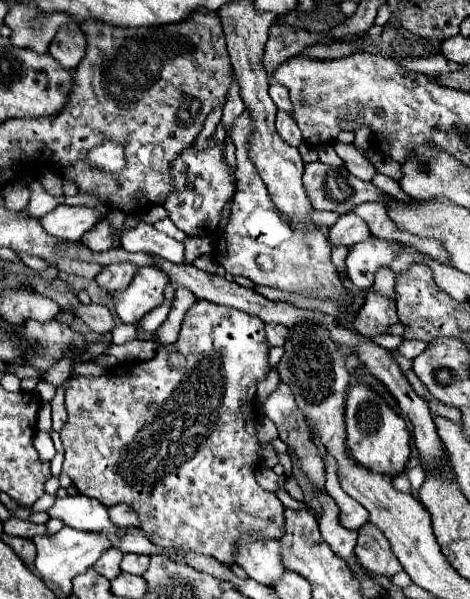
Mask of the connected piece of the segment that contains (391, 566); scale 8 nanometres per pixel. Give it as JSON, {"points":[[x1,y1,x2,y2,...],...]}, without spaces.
{"points":[[364,524,358,530,358,544,354,554,360,566,376,576,392,578,396,572,402,572,402,564,394,556,386,536,372,524]]}

